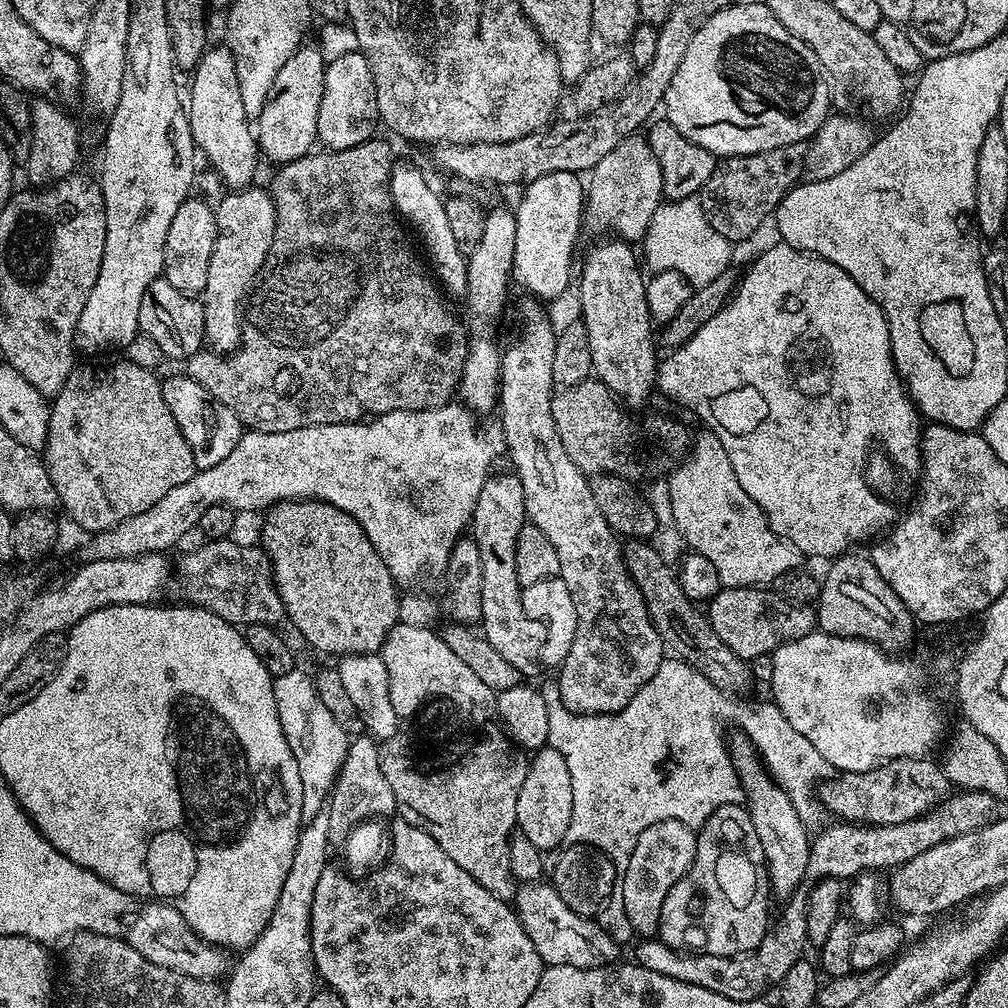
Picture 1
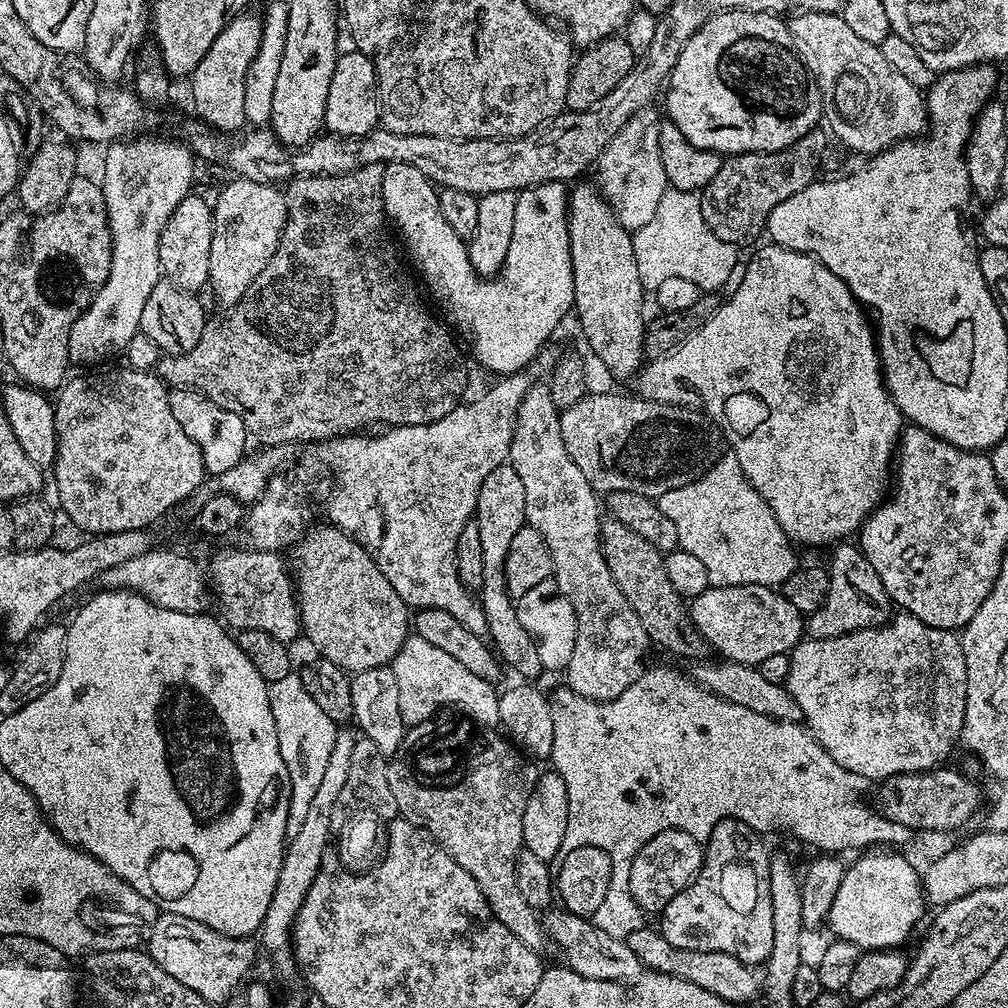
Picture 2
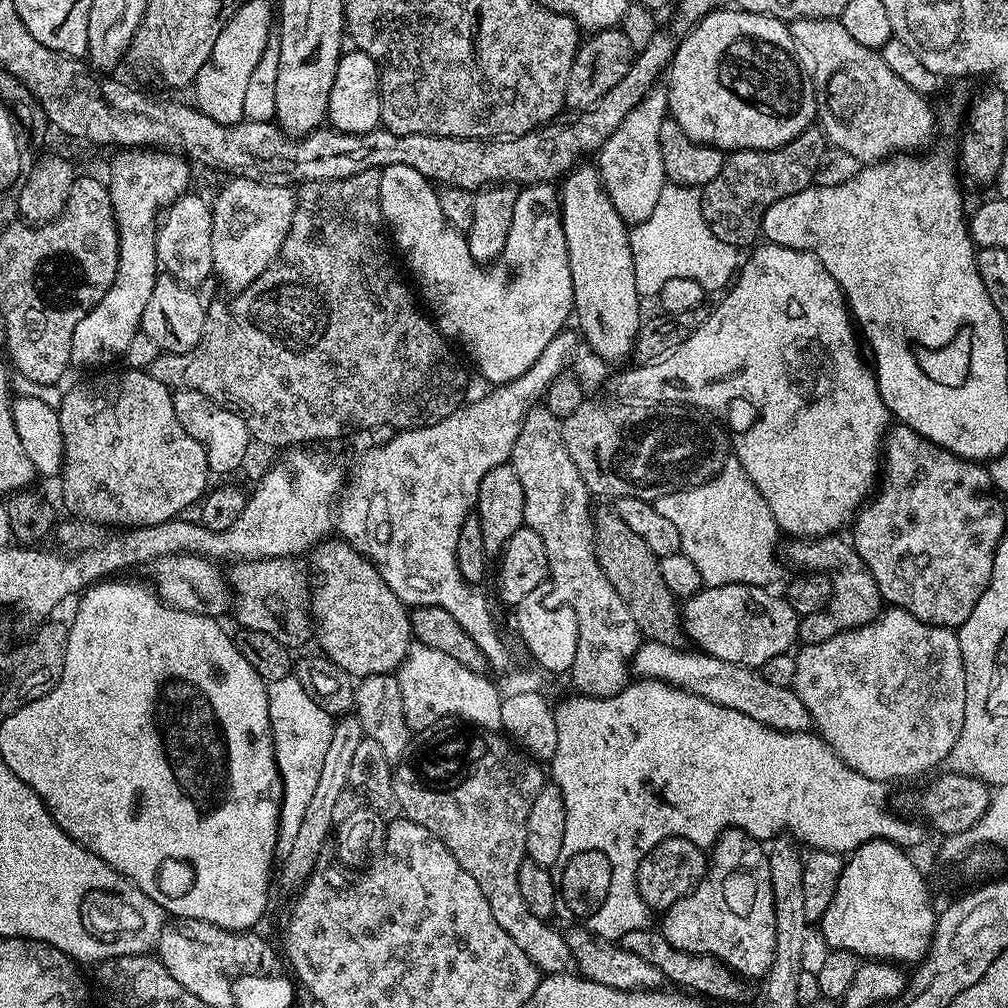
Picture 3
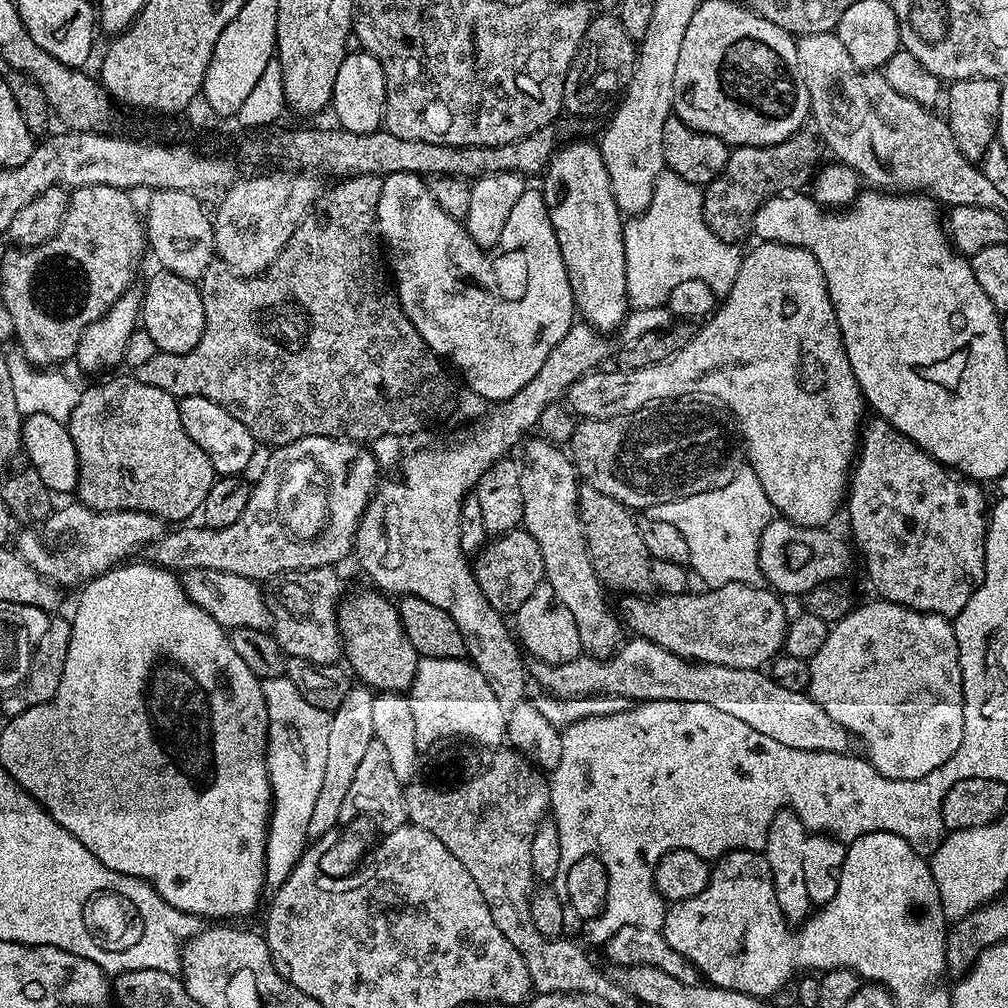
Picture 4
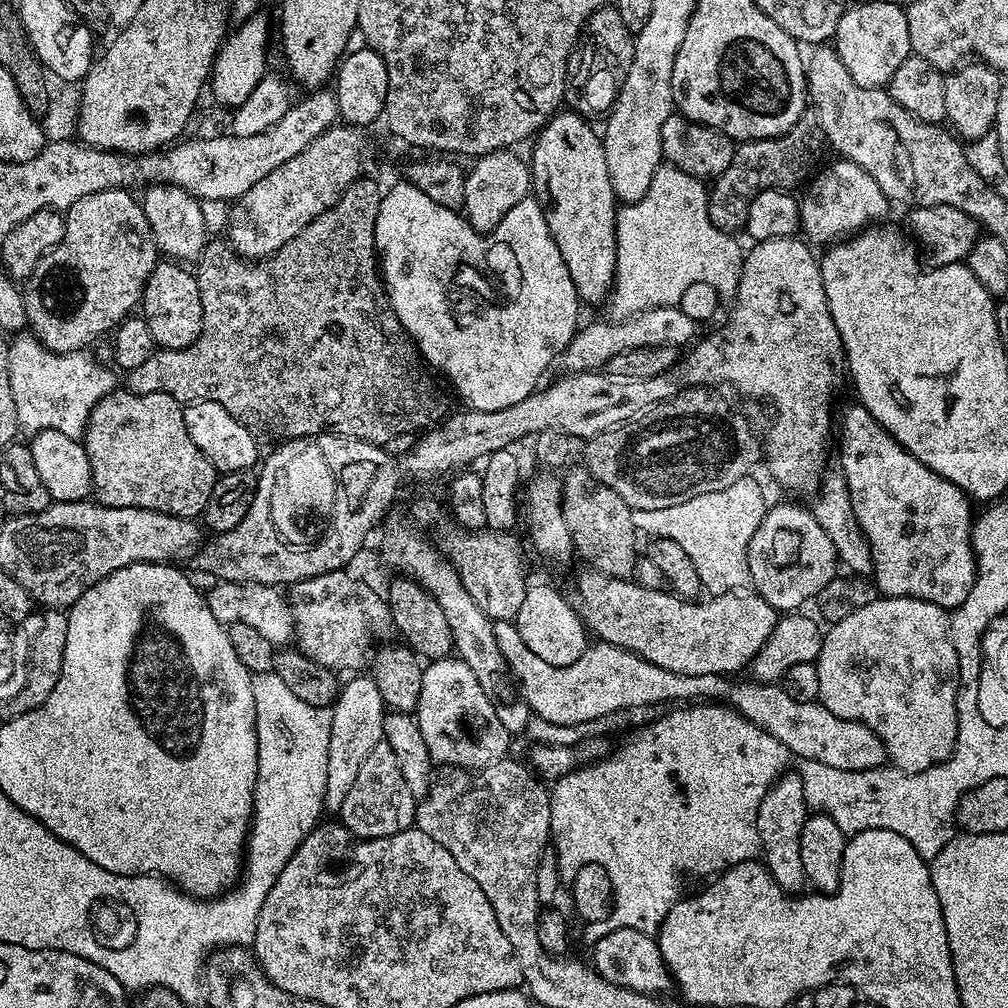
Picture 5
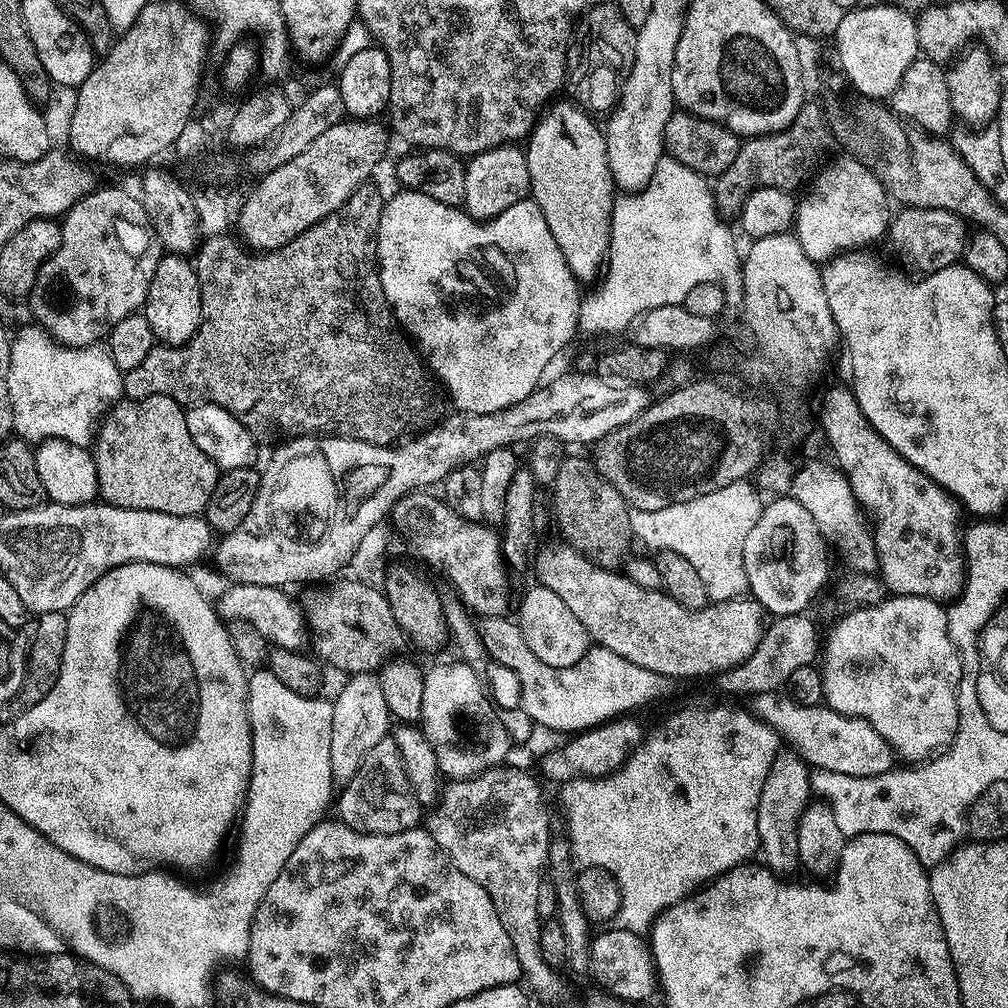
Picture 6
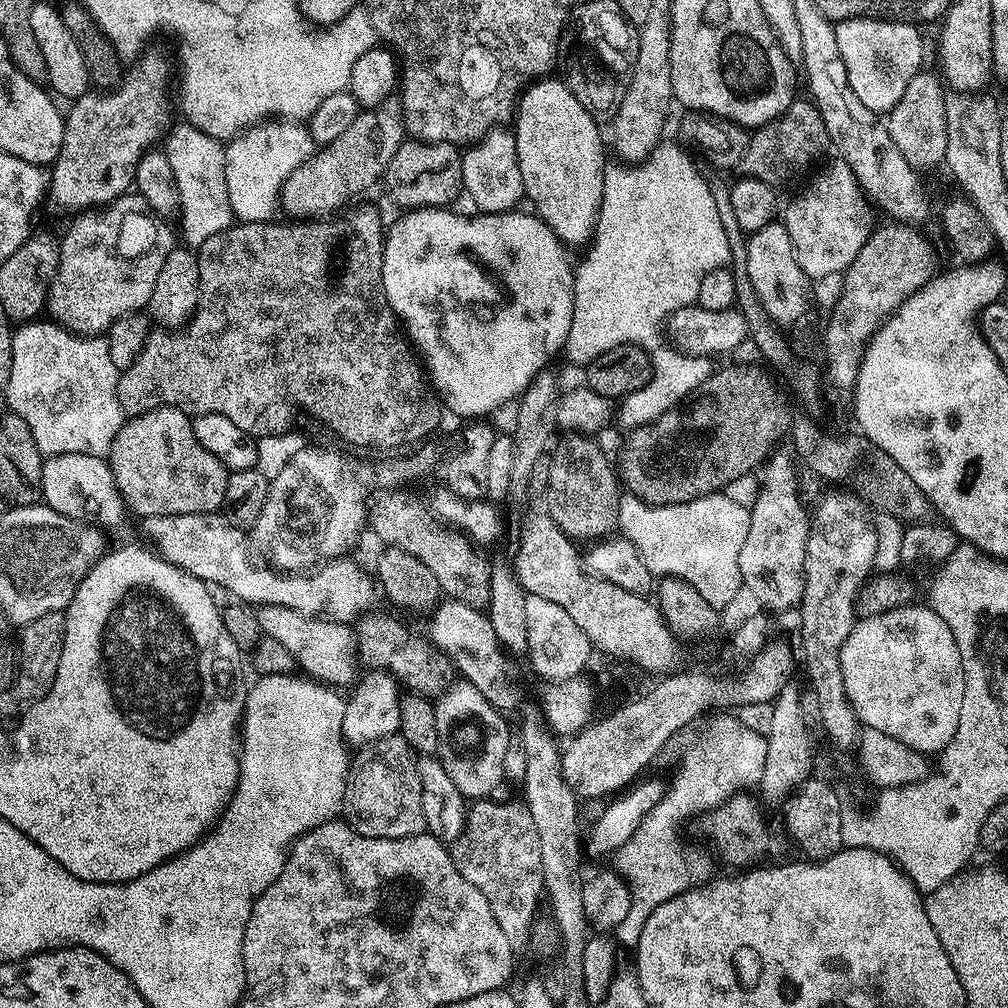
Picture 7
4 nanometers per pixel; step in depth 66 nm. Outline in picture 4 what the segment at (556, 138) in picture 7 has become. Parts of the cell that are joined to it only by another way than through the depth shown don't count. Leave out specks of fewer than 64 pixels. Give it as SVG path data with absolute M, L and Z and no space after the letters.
M584 138L557 147L556 155L542 173L543 180L544 201L562 250L576 311L600 332L615 333L630 311L626 290L625 221L616 204L610 174L606 174L606 162L602 162L599 147L595 143L587 144Z

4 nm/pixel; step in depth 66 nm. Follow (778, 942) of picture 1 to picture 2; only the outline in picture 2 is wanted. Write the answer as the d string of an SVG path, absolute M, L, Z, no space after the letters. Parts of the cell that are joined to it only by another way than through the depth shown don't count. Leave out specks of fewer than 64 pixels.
M645 926L634 930L626 939L630 950L638 956L641 965L664 976L680 978L693 982L708 993L740 1006L752 1001L763 991L763 973L755 966L742 963L740 959L721 951L686 950L682 947L670 946L665 936L655 927Z

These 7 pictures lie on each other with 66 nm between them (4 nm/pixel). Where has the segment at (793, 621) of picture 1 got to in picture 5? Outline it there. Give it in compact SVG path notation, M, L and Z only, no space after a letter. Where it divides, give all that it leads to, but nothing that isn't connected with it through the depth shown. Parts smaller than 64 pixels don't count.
M584 570L584 573L576 580L576 596L580 599L580 604L578 603L580 619L583 620L587 631L591 633L597 641L604 641L615 647L620 647L626 651L633 652L635 655L645 659L646 662L670 670L674 674L690 674L691 676L694 674L718 674L719 676L733 674L732 672L738 671L739 668L747 669L752 661L756 659L756 655L760 653L764 643L770 638L772 631L776 629L778 612L771 599L763 600L760 596L747 596L748 594L747 591L737 590L734 592L727 592L721 596L708 596L697 602L696 600L684 600L681 596L677 596L664 588L659 588L658 590L644 588L639 582L632 578L627 580L614 580L611 576L607 576L606 574L602 574L595 570Z

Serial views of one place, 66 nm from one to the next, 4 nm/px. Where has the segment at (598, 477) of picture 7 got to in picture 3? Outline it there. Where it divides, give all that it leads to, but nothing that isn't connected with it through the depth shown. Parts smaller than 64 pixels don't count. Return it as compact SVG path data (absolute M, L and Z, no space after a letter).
M611 507L595 513L592 529L596 543L598 566L602 566L602 574L610 581L610 586L618 590L618 598L626 602L630 614L634 614L634 622L638 626L641 637L679 648L685 643L686 637L682 627L682 612L674 594L670 594L666 582L662 582L662 570L657 556L618 518Z

